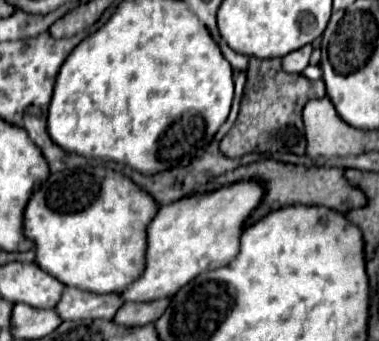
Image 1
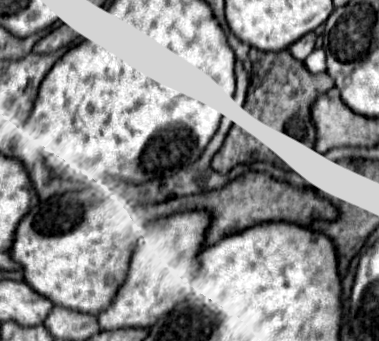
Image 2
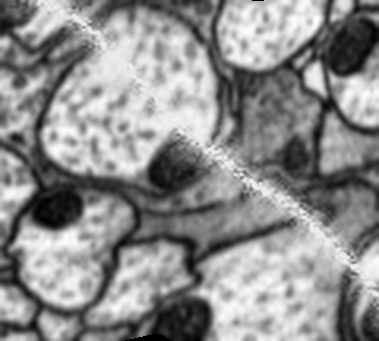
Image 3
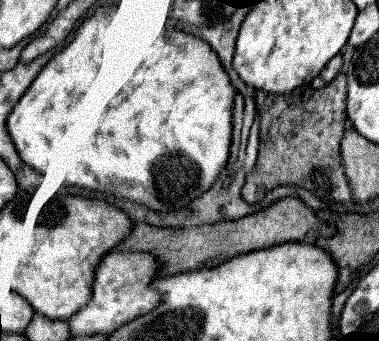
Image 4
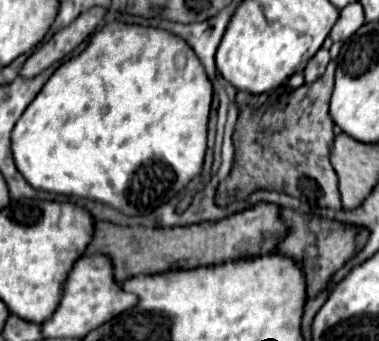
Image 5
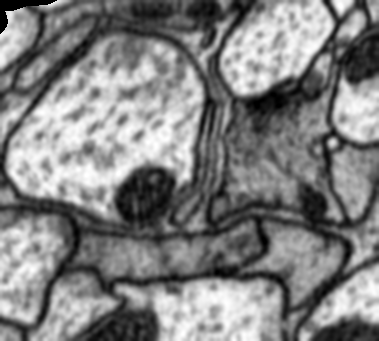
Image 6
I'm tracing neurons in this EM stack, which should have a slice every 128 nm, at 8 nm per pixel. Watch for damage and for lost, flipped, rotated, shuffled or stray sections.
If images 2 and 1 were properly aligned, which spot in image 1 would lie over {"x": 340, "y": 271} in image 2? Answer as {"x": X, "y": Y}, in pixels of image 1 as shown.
{"x": 353, "y": 265}

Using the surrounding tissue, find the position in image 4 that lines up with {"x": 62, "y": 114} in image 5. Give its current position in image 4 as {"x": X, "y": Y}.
{"x": 51, "y": 109}

